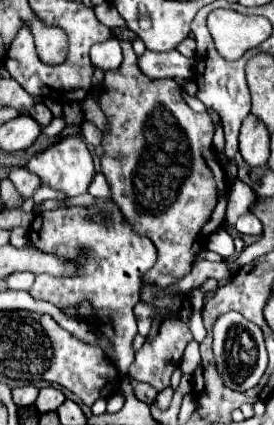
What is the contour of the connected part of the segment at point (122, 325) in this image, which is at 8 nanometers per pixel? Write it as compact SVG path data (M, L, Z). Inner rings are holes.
M110 199L110 207L64 207L54 211L44 211L36 215L30 231L30 245L40 251L56 253L66 259L74 259L80 263L80 275L70 279L48 277L42 283L34 283L30 295L34 299L44 299L64 309L68 305L76 305L80 301L90 301L98 315L88 321L96 331L104 333L112 345L118 359L118 369L128 373L130 363L134 361L132 341L138 335L136 319L132 307L140 299L140 283L144 273L156 263L156 247L148 237L140 237L132 231L132 227L124 221L120 209ZM90 215L104 215L96 221Z

